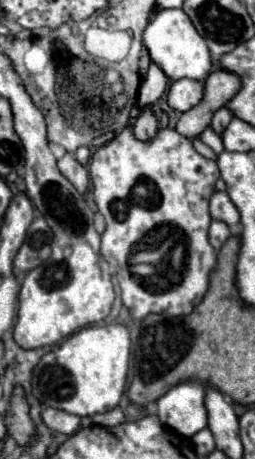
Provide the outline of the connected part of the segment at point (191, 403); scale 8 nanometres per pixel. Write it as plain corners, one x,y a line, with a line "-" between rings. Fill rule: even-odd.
182,382
172,386
164,396
158,398
156,406
160,422
180,436
190,438
208,424
204,408
204,386
198,382

